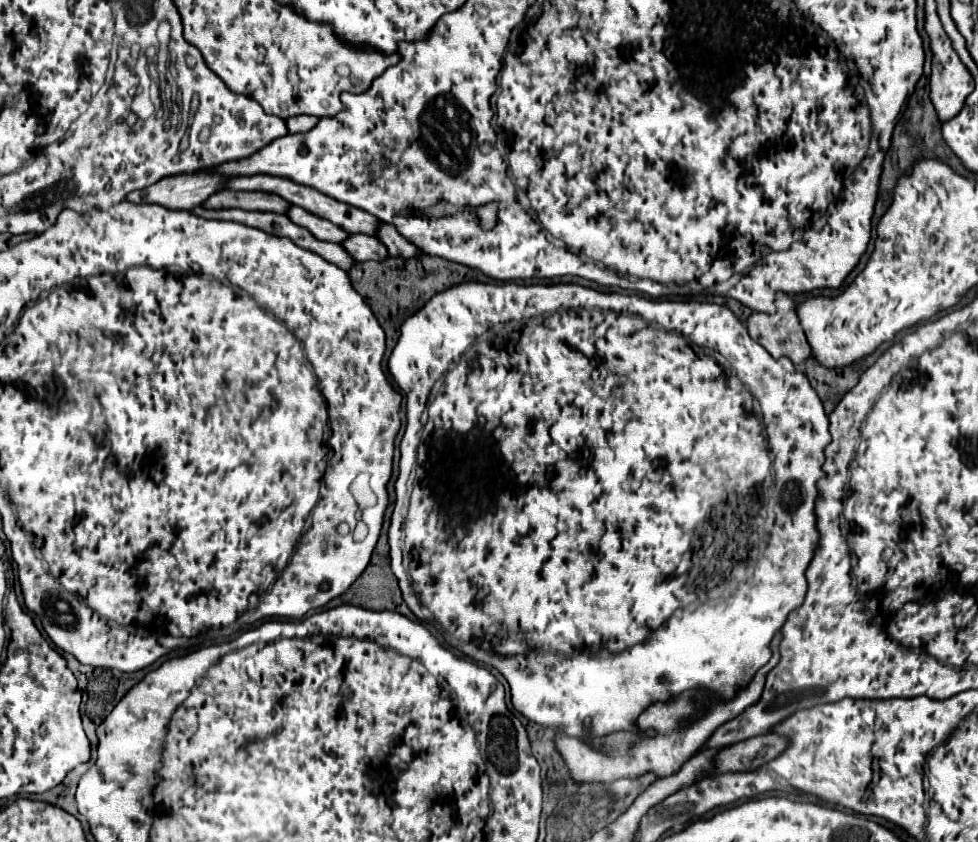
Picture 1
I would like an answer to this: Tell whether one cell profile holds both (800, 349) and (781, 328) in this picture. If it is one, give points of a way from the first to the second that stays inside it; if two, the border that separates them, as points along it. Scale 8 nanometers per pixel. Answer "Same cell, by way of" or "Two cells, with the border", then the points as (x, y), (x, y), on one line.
Same cell, by way of (793, 336)

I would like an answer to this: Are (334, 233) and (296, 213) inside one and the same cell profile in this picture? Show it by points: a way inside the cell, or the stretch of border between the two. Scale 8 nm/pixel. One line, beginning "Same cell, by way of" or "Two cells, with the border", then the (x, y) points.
Same cell, by way of (332, 235)

